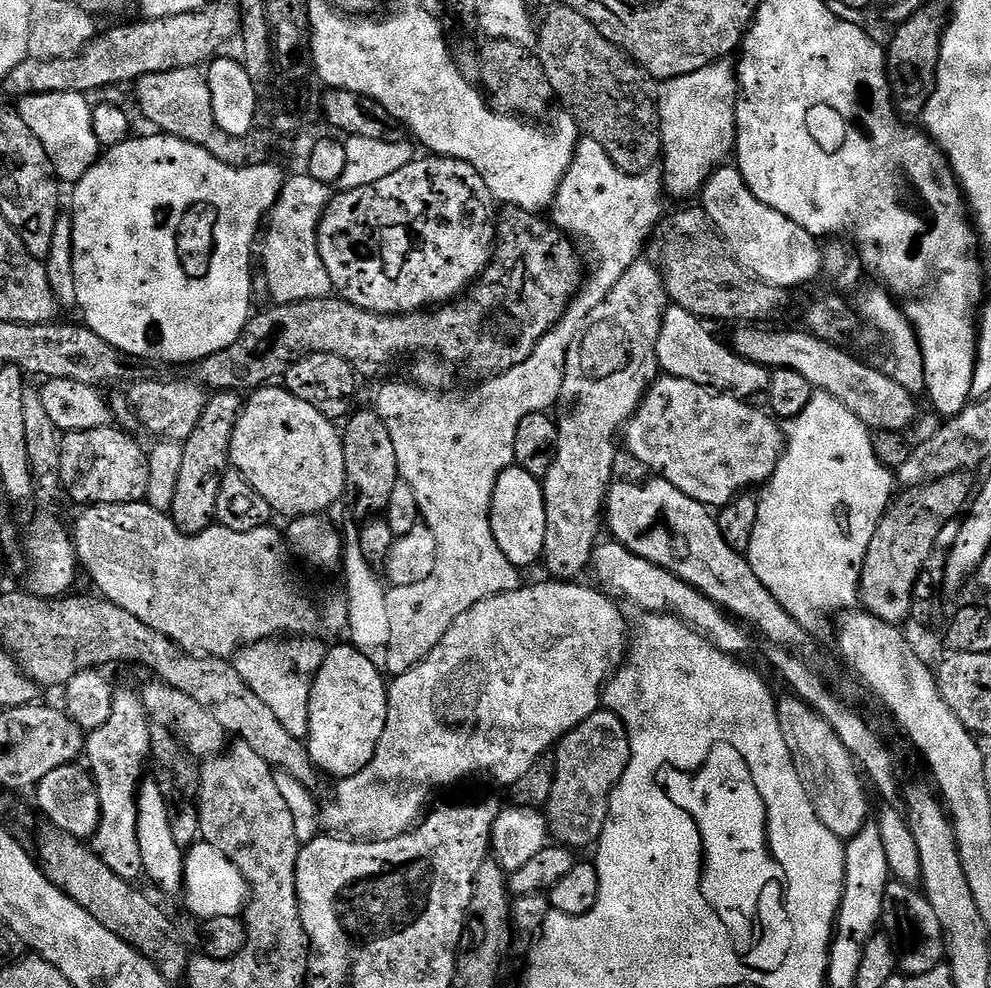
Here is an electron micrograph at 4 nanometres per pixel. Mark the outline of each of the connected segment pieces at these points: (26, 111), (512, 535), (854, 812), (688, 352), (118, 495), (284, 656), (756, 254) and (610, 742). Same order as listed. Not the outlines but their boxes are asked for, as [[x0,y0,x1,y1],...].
[[18,92,102,186],[490,466,546,570],[777,695,870,842],[658,307,770,398],[60,426,150,506],[234,638,326,741],[702,166,822,290],[546,710,630,849]]

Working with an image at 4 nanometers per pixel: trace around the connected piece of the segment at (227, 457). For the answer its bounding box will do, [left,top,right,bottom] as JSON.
[170,392,241,536]

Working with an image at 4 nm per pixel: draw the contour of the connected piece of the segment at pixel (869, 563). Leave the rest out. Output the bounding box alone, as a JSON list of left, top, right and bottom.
[860,472,974,626]

